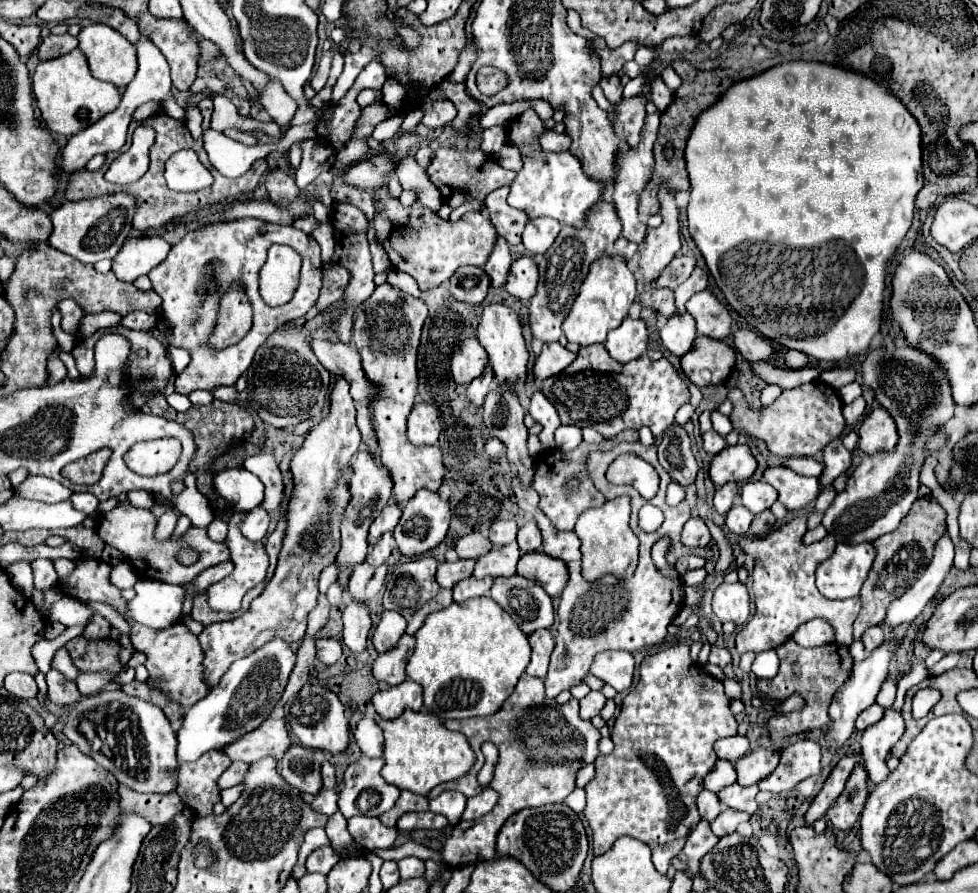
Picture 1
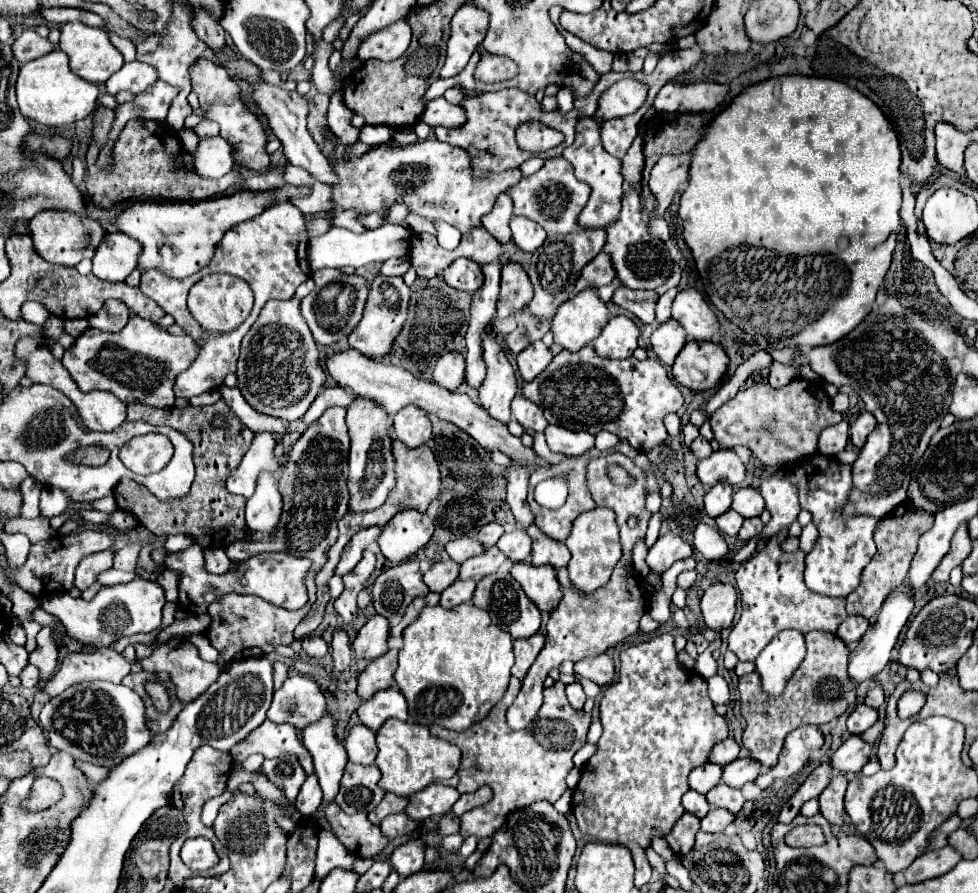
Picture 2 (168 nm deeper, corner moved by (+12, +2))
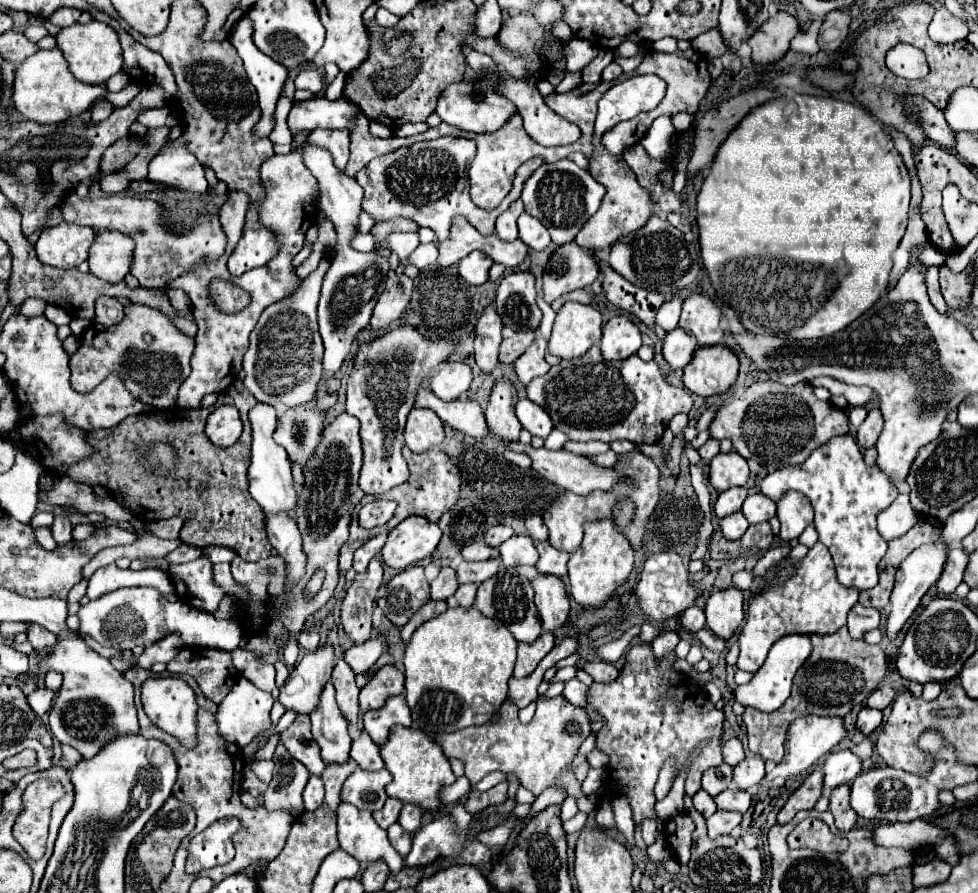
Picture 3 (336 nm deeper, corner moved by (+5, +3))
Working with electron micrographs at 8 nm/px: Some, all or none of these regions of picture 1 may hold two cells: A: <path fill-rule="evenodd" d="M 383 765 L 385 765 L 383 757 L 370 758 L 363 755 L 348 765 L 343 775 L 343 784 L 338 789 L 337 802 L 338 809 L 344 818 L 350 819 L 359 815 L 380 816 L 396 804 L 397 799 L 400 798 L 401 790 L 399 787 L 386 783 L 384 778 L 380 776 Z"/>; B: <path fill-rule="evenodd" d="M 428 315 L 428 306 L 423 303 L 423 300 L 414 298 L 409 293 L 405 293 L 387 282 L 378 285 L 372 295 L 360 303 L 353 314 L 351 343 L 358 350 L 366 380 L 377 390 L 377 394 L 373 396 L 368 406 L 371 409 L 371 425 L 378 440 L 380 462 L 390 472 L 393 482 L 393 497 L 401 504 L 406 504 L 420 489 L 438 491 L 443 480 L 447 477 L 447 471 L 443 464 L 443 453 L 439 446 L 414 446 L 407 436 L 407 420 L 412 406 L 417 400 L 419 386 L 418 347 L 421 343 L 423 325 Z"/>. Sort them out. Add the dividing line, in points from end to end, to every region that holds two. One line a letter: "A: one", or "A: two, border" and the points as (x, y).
A: one
B: one

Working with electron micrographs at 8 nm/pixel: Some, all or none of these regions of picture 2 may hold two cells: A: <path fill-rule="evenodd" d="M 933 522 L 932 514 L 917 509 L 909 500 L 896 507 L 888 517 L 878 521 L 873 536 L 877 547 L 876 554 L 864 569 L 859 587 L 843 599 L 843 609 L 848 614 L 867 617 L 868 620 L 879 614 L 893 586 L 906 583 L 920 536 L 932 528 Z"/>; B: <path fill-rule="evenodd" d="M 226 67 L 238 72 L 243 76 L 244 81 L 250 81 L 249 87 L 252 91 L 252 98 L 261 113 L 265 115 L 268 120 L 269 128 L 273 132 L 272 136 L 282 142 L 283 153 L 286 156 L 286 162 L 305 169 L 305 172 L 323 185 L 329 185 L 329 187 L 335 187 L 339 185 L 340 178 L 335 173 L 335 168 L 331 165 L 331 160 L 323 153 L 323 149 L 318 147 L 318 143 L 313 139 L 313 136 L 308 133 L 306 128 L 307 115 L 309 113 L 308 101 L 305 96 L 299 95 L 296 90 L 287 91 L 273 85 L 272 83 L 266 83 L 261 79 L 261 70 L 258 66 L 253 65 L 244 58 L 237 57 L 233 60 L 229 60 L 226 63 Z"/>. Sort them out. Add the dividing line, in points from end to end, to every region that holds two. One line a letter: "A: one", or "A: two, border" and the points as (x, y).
A: one
B: one

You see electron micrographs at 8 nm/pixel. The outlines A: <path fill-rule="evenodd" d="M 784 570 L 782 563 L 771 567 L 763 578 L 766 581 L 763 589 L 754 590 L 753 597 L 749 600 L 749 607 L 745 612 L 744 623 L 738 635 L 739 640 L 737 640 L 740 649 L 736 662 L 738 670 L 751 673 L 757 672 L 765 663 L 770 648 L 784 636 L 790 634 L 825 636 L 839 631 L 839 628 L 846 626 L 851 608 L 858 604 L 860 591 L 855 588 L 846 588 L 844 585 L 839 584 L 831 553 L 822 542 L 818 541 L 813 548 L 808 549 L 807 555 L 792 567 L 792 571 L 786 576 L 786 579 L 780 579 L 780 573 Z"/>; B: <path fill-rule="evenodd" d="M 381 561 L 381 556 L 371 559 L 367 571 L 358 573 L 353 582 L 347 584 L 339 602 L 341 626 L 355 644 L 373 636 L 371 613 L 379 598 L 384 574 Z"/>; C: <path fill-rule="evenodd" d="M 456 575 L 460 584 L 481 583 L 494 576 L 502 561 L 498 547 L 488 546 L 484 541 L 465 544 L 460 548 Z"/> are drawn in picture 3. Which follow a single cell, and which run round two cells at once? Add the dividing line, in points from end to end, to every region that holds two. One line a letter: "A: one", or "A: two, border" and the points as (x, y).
A: one
B: one
C: two, border (499, 558), (479, 560), (460, 560)

